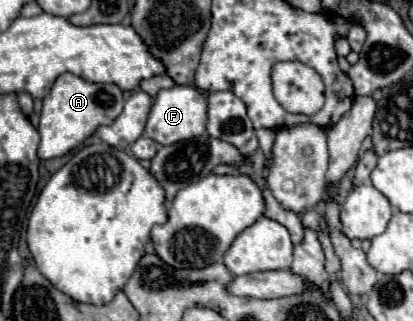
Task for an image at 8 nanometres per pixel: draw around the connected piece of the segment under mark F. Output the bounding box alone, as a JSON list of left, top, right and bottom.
[145,86,207,144]

